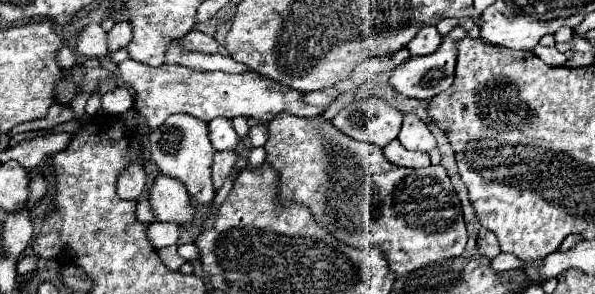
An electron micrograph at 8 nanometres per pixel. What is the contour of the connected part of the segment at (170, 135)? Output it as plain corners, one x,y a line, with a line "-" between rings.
171,114
159,128
149,134
149,154
159,170
167,176
181,180
189,192
195,206
209,206
215,192
211,186
211,166
213,166
213,146
209,142
207,122
197,120
189,114

